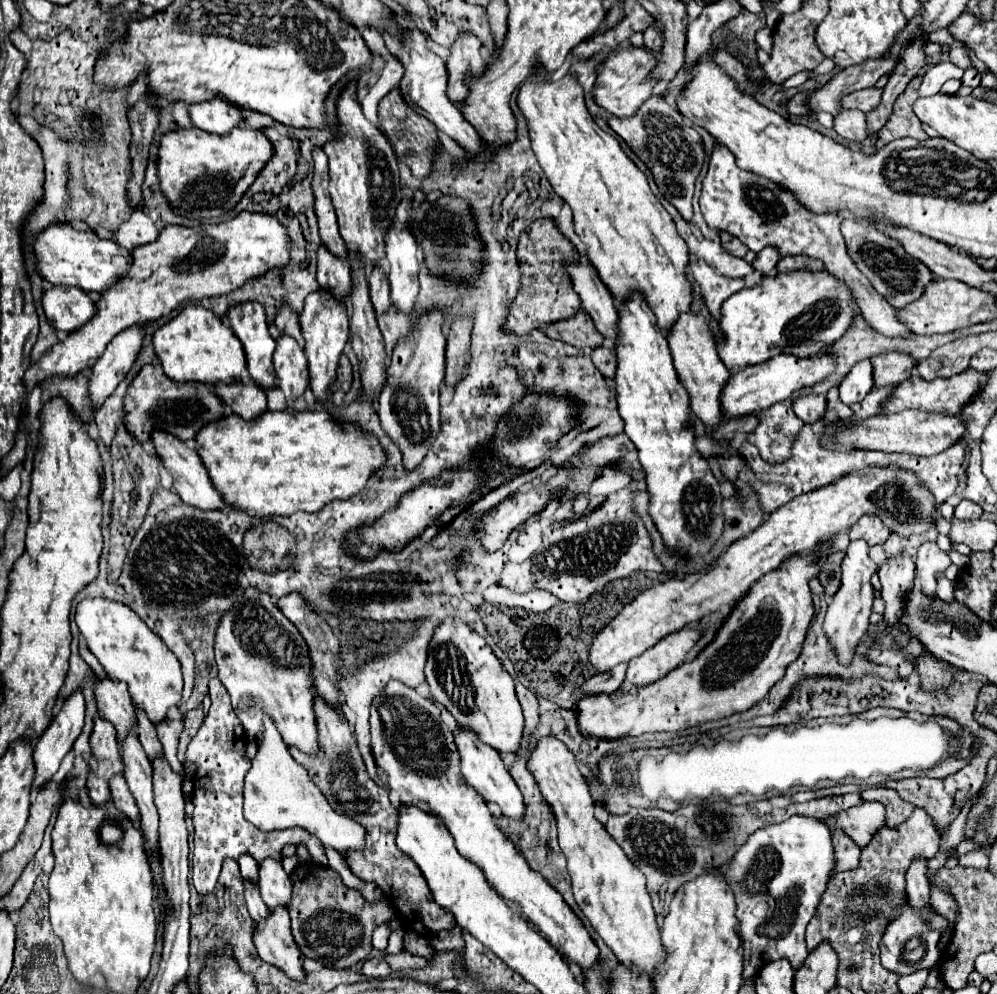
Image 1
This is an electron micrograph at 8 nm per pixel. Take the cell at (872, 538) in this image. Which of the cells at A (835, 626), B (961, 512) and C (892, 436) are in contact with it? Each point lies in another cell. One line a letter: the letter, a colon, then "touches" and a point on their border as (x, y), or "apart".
A: touches (861, 539)
B: apart
C: apart

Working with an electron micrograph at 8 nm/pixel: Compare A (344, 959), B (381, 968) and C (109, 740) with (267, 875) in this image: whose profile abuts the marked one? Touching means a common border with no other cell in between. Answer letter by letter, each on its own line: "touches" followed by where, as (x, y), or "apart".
A: touches (292, 890)
B: apart
C: apart

